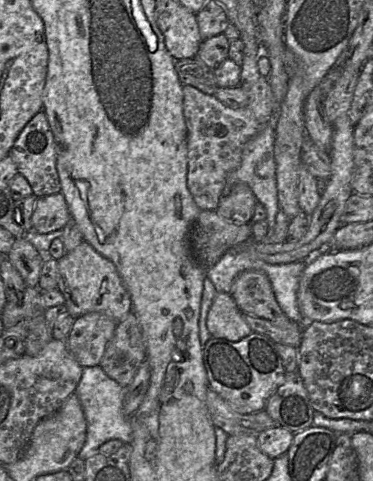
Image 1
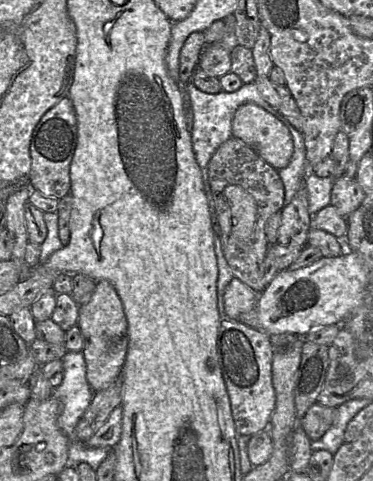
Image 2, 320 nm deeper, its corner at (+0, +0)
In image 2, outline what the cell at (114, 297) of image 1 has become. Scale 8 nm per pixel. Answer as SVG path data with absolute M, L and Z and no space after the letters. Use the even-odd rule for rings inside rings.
M106 280L96 282L90 301L79 307L77 323L84 339L82 353L87 367L87 381L94 392L121 380L129 344L127 318L116 289Z

